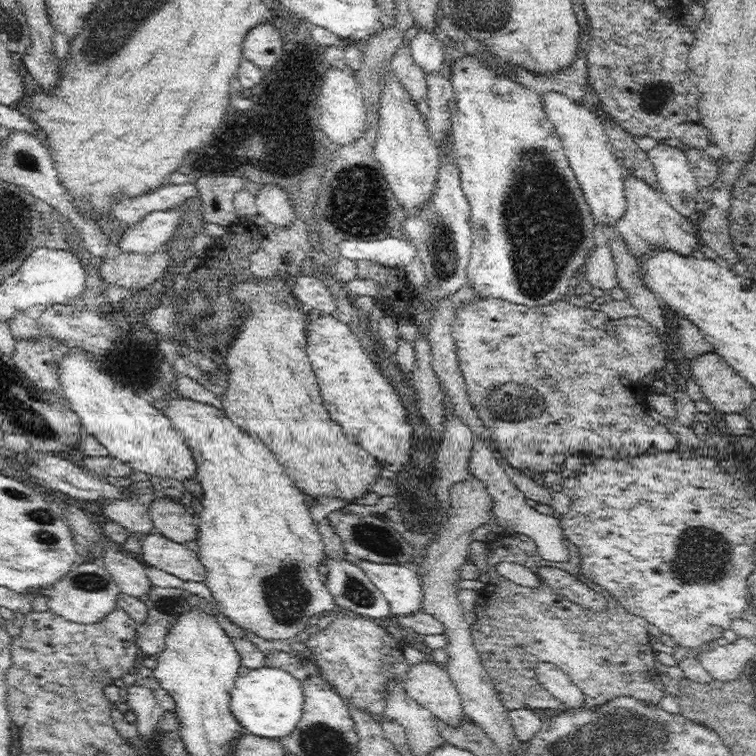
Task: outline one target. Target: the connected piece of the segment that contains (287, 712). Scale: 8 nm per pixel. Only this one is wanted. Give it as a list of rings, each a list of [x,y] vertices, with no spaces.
[[[268,664],[250,670],[243,677],[238,676],[232,688],[232,711],[246,732],[266,738],[282,739],[296,731],[304,714],[304,702],[306,697],[302,681],[286,669]]]

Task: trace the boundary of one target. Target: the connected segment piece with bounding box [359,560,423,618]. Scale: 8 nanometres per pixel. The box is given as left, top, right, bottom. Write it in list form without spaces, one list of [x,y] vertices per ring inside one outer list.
[[[360,561],[359,566],[389,604],[390,616],[410,616],[421,612],[423,592],[415,565],[392,566]]]

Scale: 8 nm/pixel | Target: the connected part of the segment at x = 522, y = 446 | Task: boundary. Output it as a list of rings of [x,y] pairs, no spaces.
[[[490,298],[488,300],[476,300],[473,304],[462,306],[457,310],[452,324],[452,336],[456,339],[459,357],[459,366],[464,378],[467,393],[469,394],[471,403],[482,421],[482,426],[487,429],[489,438],[495,447],[495,452],[499,458],[518,472],[524,472],[535,482],[543,484],[542,477],[548,472],[556,472],[561,474],[564,471],[562,464],[574,456],[574,454],[584,454],[582,457],[601,458],[603,460],[616,460],[624,458],[636,458],[638,455],[648,455],[655,453],[668,453],[675,451],[679,447],[676,446],[676,438],[671,434],[664,425],[656,422],[655,418],[650,418],[648,410],[650,409],[646,396],[651,392],[651,386],[644,386],[642,380],[644,378],[659,373],[665,366],[666,348],[664,339],[658,334],[657,328],[648,324],[640,316],[628,316],[615,321],[615,335],[610,336],[604,330],[604,323],[607,321],[605,312],[600,310],[592,310],[590,308],[580,308],[568,303],[567,299],[558,300],[548,306],[538,308],[530,308],[528,306],[520,306],[512,304],[505,300],[496,300]]]

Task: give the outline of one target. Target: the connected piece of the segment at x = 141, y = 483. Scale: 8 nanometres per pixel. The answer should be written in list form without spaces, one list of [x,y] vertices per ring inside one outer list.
[[[134,471],[131,478],[134,479],[132,488],[135,488],[136,498],[124,502],[114,500],[104,508],[104,512],[108,519],[118,523],[126,532],[141,534],[136,536],[141,543],[148,534],[157,532],[149,513],[155,493],[148,473]]]

